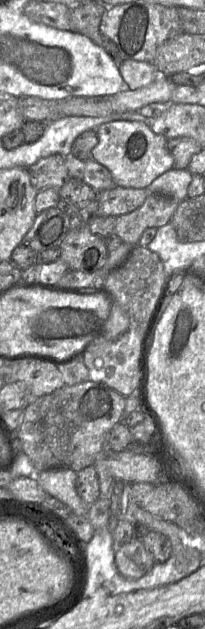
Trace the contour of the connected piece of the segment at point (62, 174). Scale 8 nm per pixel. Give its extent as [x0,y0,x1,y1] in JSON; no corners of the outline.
[27,154,71,191]

